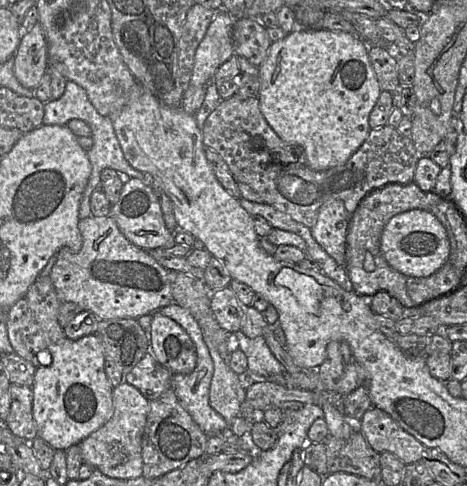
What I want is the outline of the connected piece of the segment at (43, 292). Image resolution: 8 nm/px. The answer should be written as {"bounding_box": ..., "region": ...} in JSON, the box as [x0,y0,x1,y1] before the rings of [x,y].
{"bounding_box":[5,276,66,368],"region":[[[39,276],[26,294],[6,313],[5,322],[11,346],[17,355],[31,362],[36,368],[42,366],[37,354],[66,337],[57,319],[61,304],[62,301],[58,298],[50,277]]]}

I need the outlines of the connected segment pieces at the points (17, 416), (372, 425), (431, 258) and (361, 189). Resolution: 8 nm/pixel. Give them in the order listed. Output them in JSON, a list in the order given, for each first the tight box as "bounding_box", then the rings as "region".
[{"bounding_box":[4,384,37,442],"region":[[[11,384],[9,387],[11,406],[4,424],[19,438],[31,442],[37,437],[33,418],[32,387]]]},{"bounding_box":[359,407,425,465],"region":[[[372,407],[360,419],[359,431],[377,453],[390,452],[404,465],[421,460],[425,447],[404,431],[386,412]]]},{"bounding_box":[380,209,450,277],"region":[[[413,209],[393,216],[385,224],[380,249],[386,262],[396,271],[408,277],[427,277],[445,263],[450,243],[444,227],[431,212]]]},{"bounding_box":[201,94,422,228],"region":[[[236,94],[220,102],[207,117],[201,131],[203,145],[222,157],[237,182],[247,184],[261,196],[264,203],[288,214],[293,220],[308,228],[316,224],[321,206],[330,199],[342,200],[347,212],[352,215],[362,198],[372,190],[389,183],[412,182],[416,164],[422,157],[415,150],[410,137],[401,136],[396,128],[385,125],[370,129],[366,140],[346,163],[322,171],[313,170],[308,166],[301,146],[283,142],[271,129],[260,111],[258,98],[240,99]]]}]

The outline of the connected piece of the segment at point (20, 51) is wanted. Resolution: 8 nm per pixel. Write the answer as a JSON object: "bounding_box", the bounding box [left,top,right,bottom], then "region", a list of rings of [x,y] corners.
{"bounding_box":[13,22,47,90],"region":[[[39,22],[22,33],[13,59],[13,71],[18,82],[25,88],[35,90],[47,72],[47,42]]]}

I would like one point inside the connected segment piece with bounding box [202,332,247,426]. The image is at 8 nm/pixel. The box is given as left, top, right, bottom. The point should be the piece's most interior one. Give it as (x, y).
(227, 391)

